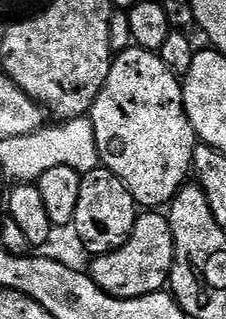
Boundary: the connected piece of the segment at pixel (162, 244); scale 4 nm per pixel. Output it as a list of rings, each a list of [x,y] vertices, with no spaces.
[[[158,209],[143,210],[139,214],[128,241],[124,241],[124,245],[120,245],[120,249],[93,256],[91,263],[94,264],[88,267],[88,274],[95,285],[104,293],[108,293],[117,299],[135,299],[136,297],[144,297],[148,293],[163,290],[169,284],[170,270],[174,264],[174,238],[172,237],[172,225],[169,218]]]

